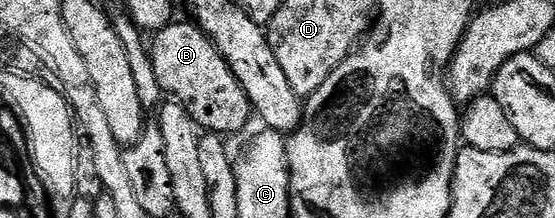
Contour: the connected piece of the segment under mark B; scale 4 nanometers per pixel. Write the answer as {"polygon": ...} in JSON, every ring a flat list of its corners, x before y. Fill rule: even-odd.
{"polygon":[[189,20,177,21,157,30,153,34,154,45,149,46,149,55,163,94,180,102,188,115,192,115,199,130,219,135,240,132,249,123,250,117,252,121,250,100,244,87,240,87,236,75,232,75,228,63,203,29]]}

